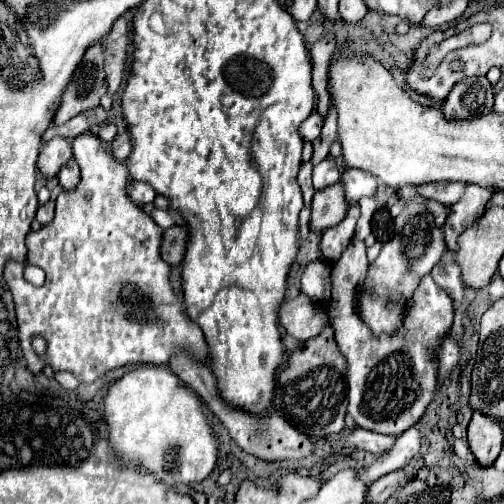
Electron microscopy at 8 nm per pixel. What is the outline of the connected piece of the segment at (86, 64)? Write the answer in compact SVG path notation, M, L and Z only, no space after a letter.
M100 44L92 46L84 60L76 66L68 88L62 92L60 108L56 110L52 124L64 124L70 118L78 116L84 110L100 106L100 98L106 92L106 74L104 74L104 52Z

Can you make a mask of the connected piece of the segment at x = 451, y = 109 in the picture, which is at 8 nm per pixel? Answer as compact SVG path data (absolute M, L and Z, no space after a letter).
M472 76L460 80L448 100L442 104L442 112L448 120L460 118L480 118L484 114L490 114L494 106L494 90L486 76Z

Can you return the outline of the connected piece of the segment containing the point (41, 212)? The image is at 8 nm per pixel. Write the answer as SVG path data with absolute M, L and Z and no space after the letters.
M48 200L46 204L42 204L42 206L38 208L36 220L44 226L44 224L48 224L52 218L54 218L54 200Z

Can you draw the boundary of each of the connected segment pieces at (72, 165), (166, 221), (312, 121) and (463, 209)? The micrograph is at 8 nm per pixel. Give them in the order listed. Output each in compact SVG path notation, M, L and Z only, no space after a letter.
M70 160L58 174L59 184L64 190L74 190L80 182L80 168L76 164L76 160Z
M154 208L154 212L150 214L152 216L152 220L162 228L162 230L168 230L170 226L174 226L174 220L172 220L172 216L168 214L168 212L164 212L164 210L158 210L158 208Z
M312 112L302 124L300 124L300 128L298 128L298 132L300 132L300 136L304 138L304 140L308 140L308 142L314 142L318 136L320 136L320 130L322 130L322 116L318 114L318 112Z
M466 184L464 196L456 204L450 206L450 214L444 226L444 240L446 240L448 250L452 252L458 250L456 238L484 214L484 206L488 200L490 200L488 186Z

